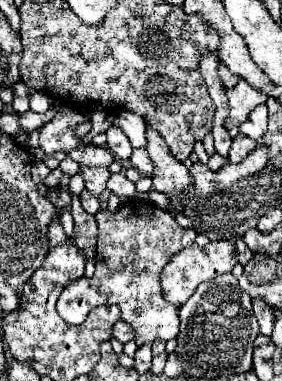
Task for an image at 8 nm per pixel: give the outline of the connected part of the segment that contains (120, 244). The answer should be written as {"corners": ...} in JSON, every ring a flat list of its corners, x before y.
{"corners":[[136,197,122,203,116,213,110,209,100,209,96,213,96,221,100,233,94,277,80,277,62,289,58,297,60,317,70,325,80,325,96,305,116,303,122,311,122,321,134,329,134,341,138,347,152,343,154,339,168,341,176,337,178,307,164,301,160,273,178,251,194,243,198,233,182,229,172,213]]}

